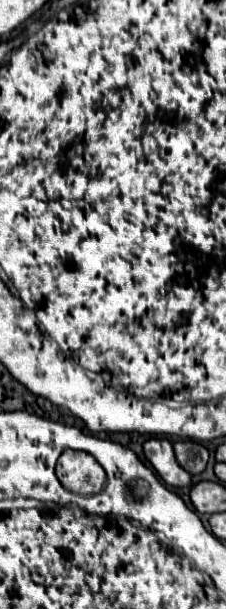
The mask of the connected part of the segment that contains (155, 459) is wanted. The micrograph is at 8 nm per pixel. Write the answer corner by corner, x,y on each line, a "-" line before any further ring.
162,437
148,439
144,443
144,453
164,483
168,483
172,487
186,487
192,483
190,473
178,465
174,447
168,439
162,439

